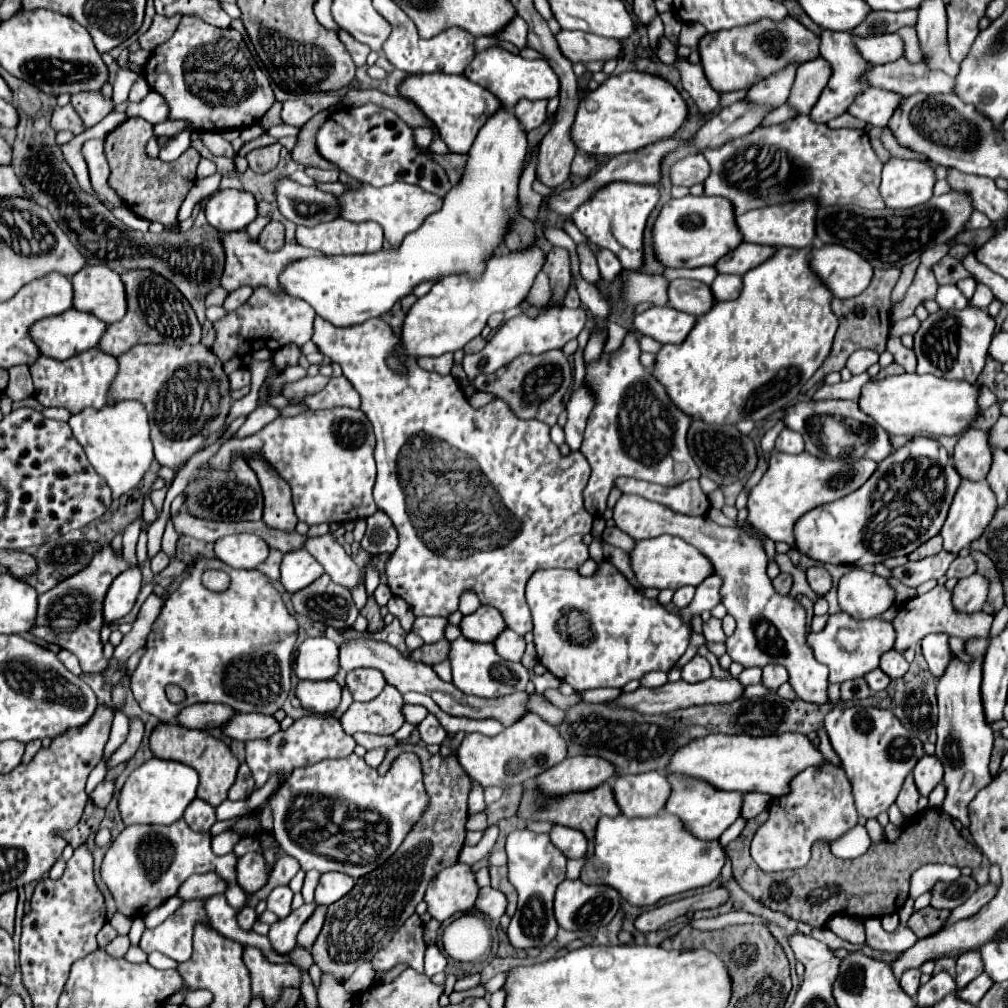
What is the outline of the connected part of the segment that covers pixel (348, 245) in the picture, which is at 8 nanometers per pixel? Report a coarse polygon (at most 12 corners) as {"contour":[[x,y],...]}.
{"contour":[[337,217],[297,227],[299,245],[325,255],[373,253],[383,229]]}

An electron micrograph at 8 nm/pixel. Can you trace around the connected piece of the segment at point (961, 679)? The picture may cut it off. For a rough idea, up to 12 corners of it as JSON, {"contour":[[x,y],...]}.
{"contour":[[971,637],[937,679],[943,811],[991,783],[993,731],[981,705],[989,639]]}

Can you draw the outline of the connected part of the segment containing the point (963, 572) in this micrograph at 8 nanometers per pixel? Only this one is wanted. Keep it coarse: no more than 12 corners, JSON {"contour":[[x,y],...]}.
{"contour":[[957,557],[947,577],[969,577],[975,573],[971,557]]}

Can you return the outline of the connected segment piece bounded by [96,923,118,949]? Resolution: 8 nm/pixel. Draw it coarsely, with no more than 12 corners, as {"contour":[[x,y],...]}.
{"contour":[[106,923],[96,936],[99,948],[104,949],[117,935]]}

